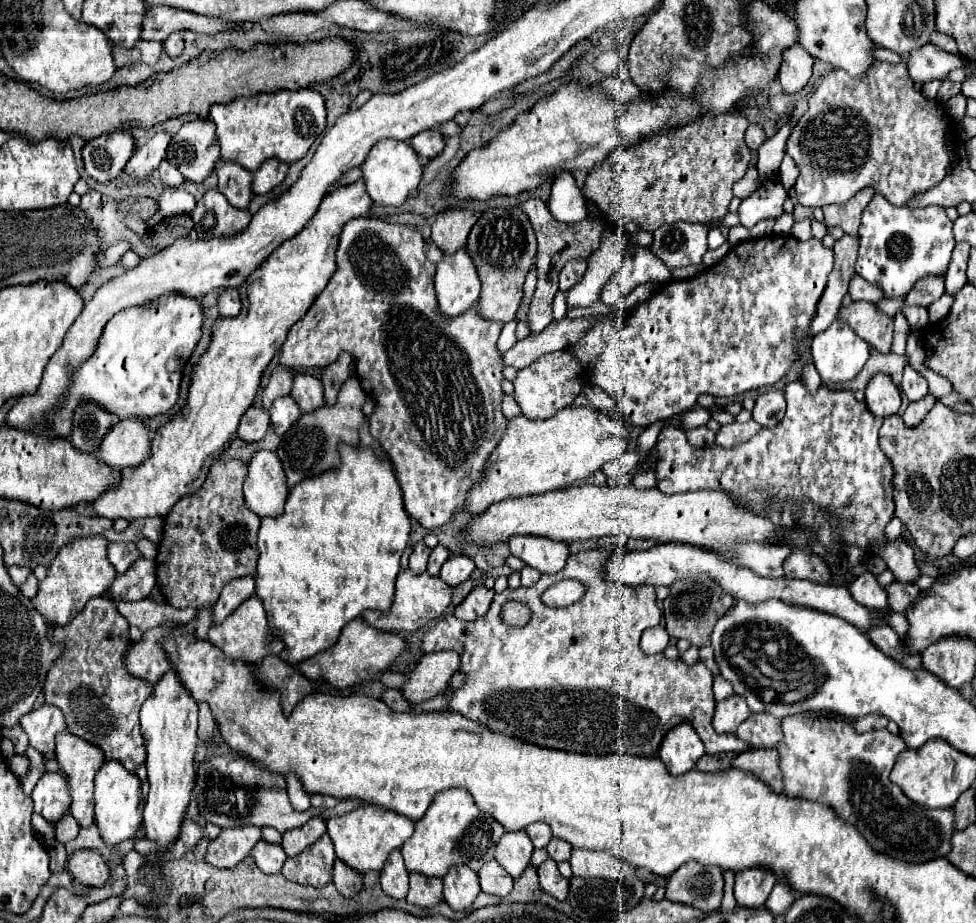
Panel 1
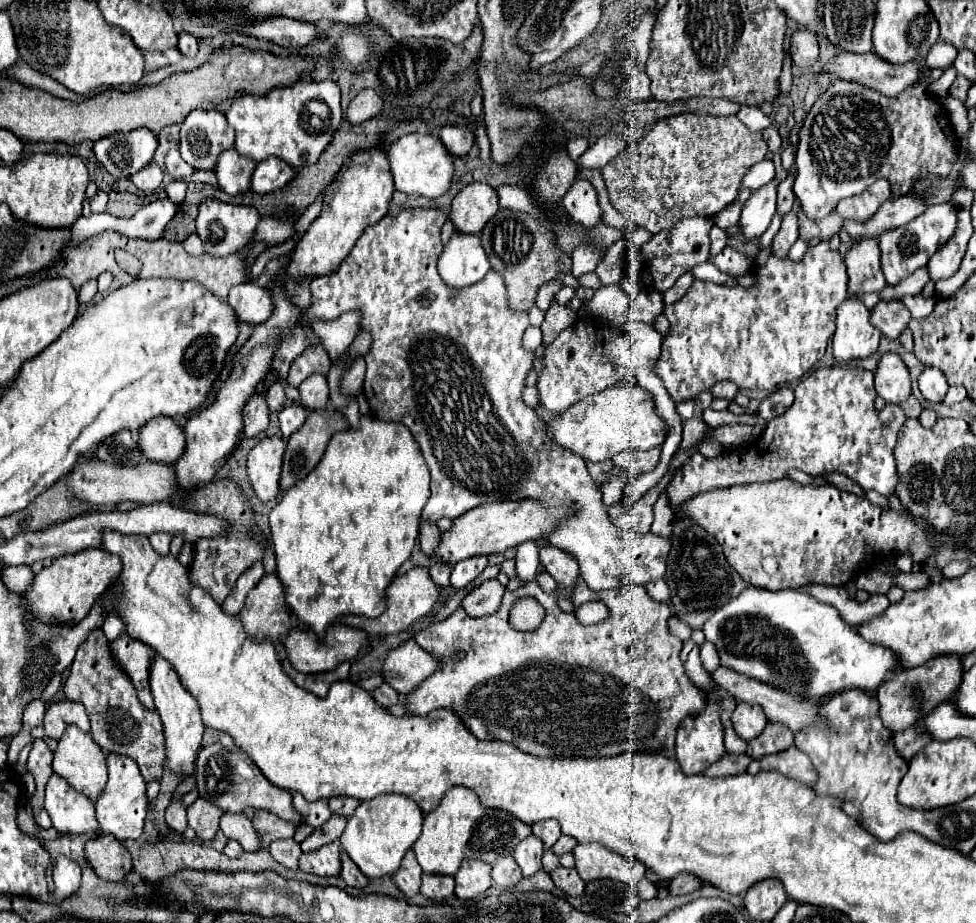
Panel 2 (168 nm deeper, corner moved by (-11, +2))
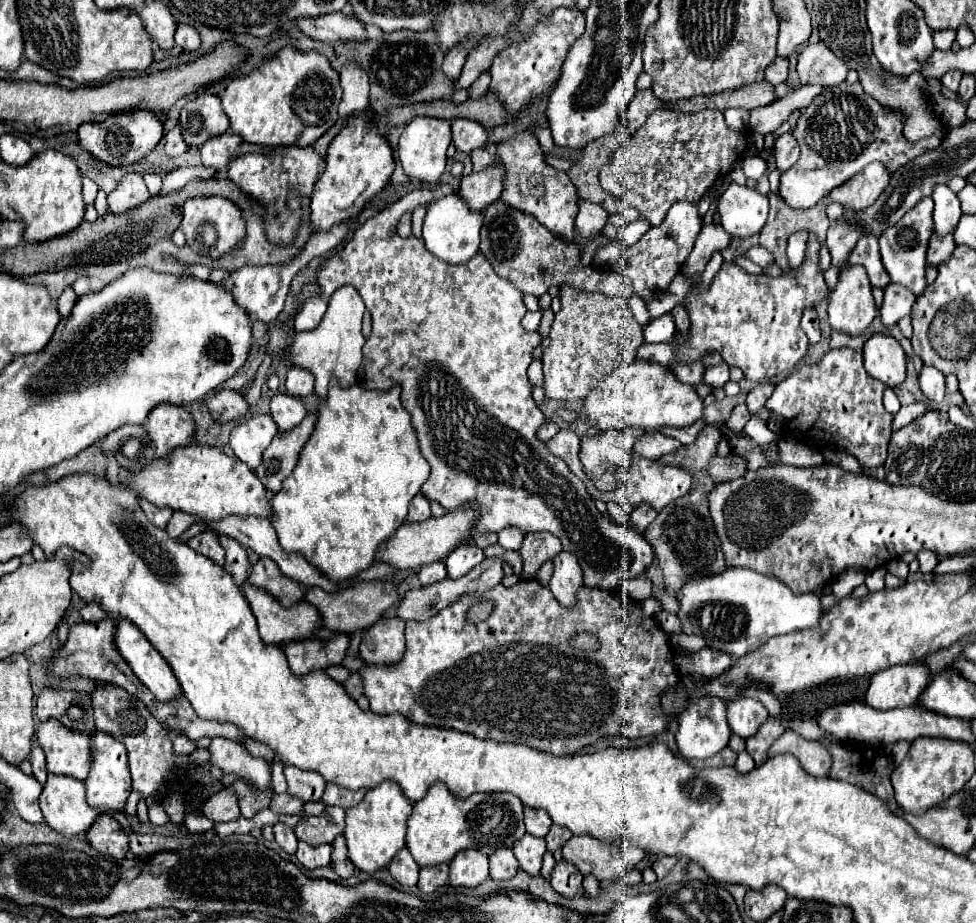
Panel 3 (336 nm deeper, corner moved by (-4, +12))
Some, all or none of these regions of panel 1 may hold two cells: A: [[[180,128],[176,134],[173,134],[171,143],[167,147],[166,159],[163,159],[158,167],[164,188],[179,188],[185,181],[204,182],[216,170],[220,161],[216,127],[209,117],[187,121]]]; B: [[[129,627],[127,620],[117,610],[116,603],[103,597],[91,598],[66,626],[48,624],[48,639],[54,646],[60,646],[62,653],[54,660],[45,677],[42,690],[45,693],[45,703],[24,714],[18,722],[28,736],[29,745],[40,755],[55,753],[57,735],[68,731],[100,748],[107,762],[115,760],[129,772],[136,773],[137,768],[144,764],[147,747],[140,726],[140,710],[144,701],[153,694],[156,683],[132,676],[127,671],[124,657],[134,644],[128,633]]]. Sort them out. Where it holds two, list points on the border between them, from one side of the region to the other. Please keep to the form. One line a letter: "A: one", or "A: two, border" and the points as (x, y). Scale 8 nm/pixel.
A: two, border (166, 158), (176, 169), (186, 180)
B: two, border (45, 703), (55, 705), (60, 710), (65, 720), (66, 730)

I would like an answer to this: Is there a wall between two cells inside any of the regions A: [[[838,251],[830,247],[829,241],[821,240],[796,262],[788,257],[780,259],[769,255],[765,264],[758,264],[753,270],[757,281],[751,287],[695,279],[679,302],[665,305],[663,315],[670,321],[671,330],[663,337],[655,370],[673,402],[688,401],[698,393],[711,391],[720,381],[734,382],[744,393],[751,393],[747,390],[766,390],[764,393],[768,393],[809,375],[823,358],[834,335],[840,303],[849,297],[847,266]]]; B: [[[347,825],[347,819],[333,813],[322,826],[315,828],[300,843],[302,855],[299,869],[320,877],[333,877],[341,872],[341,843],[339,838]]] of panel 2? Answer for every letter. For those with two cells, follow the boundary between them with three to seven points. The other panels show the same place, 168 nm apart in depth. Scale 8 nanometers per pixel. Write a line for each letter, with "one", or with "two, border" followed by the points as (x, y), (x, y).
A: one
B: two, border (338, 840), (336, 839), (316, 849), (302, 853)

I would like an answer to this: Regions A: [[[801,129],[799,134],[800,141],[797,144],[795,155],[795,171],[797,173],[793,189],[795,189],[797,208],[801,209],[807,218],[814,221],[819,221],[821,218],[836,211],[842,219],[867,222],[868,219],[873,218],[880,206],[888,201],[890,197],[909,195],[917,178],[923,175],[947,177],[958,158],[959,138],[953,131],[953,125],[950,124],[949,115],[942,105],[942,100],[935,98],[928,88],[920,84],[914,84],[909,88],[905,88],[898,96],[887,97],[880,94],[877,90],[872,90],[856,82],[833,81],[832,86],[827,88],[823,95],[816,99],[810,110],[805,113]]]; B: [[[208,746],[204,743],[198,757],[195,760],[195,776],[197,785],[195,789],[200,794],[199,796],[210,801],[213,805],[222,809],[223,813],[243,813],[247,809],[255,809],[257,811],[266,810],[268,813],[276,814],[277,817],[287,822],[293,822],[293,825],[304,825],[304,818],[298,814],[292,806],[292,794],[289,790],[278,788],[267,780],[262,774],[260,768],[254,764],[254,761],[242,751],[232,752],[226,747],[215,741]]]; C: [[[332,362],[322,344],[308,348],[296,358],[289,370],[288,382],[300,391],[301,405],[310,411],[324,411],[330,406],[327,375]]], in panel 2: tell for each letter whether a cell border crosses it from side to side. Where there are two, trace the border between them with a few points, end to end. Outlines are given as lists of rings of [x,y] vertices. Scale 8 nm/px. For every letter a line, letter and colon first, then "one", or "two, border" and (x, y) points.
A: two, border (893, 196), (889, 182), (880, 176), (856, 195), (841, 199), (835, 210)
B: one
C: two, border (326, 376), (322, 373), (312, 373), (296, 386)

